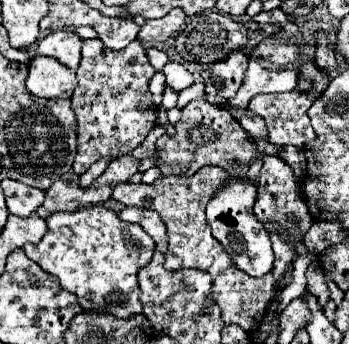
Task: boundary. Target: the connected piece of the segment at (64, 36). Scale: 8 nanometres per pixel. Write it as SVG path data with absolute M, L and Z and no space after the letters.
M71 30L49 32L37 46L37 54L51 56L69 68L77 68L81 62L81 38Z

